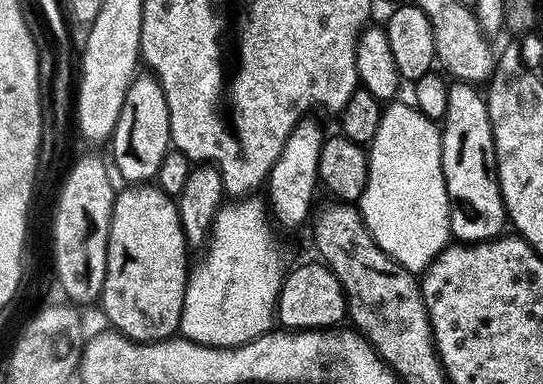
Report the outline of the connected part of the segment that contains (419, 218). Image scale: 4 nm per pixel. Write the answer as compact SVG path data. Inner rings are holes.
M395 101L383 110L380 132L368 153L368 185L359 199L358 208L377 244L409 272L420 275L451 242L450 199L443 173L441 128L435 120L424 117L413 104L402 102Z

